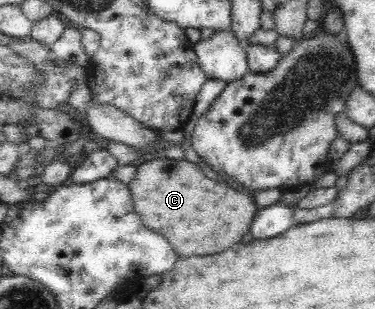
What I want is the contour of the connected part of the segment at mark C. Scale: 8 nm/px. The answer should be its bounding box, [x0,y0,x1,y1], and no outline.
[129,158,259,259]

